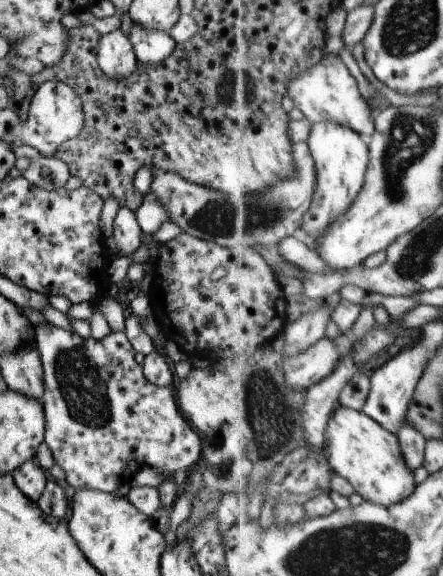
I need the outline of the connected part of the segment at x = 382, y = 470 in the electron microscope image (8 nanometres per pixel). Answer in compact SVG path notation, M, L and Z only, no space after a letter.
M340 406L328 424L326 453L332 467L345 477L365 500L392 507L410 499L418 485L410 469L399 435L372 419L365 411Z

